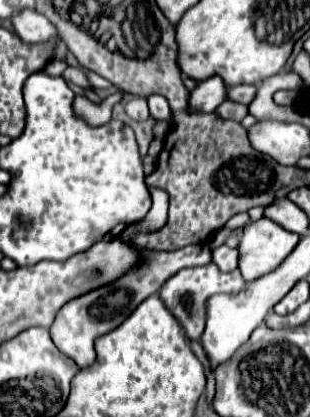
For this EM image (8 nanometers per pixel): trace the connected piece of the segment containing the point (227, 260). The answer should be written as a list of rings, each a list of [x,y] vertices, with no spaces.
[[[217,246],[213,248],[213,262],[219,266],[221,272],[231,272],[237,268],[237,250],[229,248],[229,246]]]

